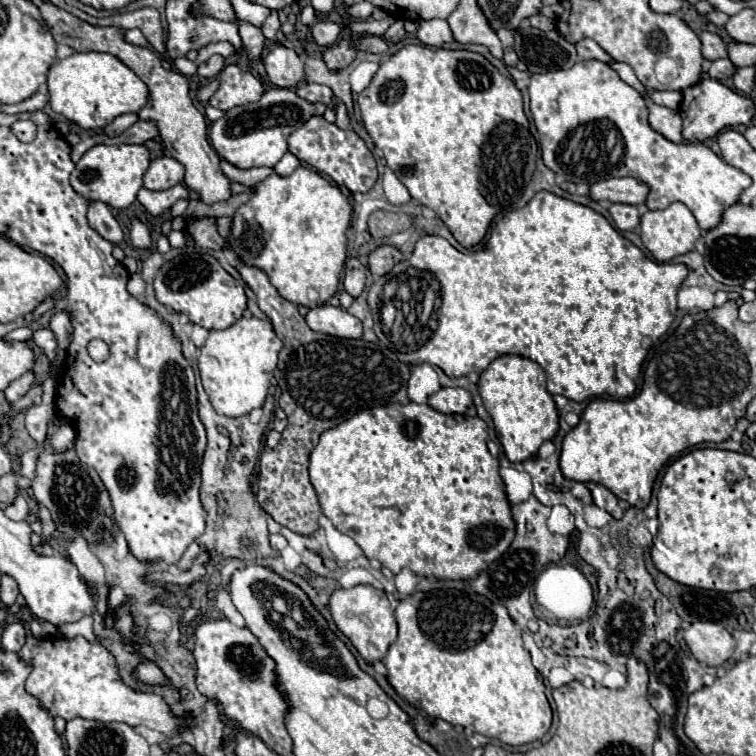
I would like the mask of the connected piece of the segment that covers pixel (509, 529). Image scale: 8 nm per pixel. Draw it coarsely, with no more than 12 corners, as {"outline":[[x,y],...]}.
{"outline":[[369,409],[309,457],[399,573],[475,579],[515,535],[479,417]]}

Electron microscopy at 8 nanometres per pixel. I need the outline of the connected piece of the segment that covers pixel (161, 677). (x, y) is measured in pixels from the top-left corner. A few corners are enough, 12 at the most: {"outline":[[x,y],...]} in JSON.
{"outline":[[153,661],[135,669],[145,683],[167,683],[165,673]]}

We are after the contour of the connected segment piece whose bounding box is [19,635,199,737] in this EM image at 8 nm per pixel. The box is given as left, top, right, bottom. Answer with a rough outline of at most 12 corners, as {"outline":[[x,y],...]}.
{"outline":[[27,637],[27,691],[55,717],[195,729],[123,683],[85,637]]}

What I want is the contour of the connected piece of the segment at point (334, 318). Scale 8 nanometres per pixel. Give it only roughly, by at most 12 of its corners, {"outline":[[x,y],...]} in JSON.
{"outline":[[341,307],[309,309],[313,331],[361,339],[363,325]]}

